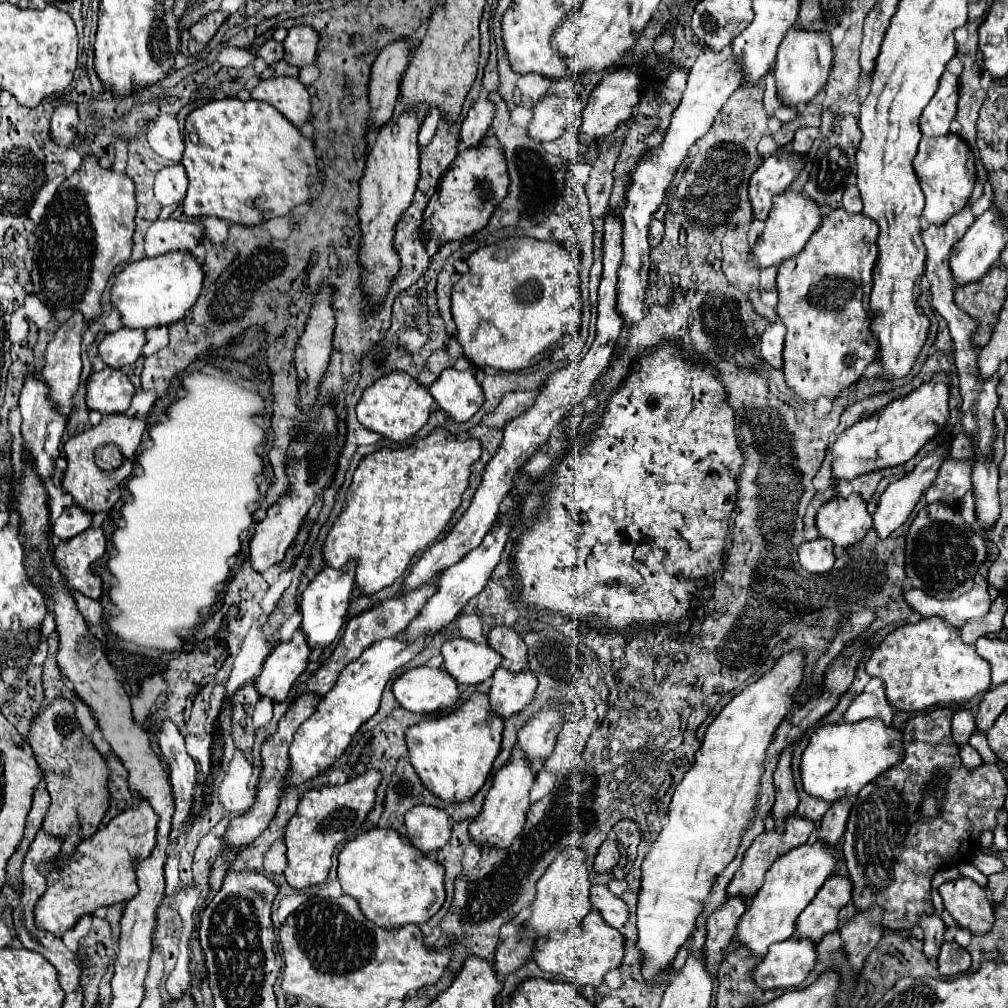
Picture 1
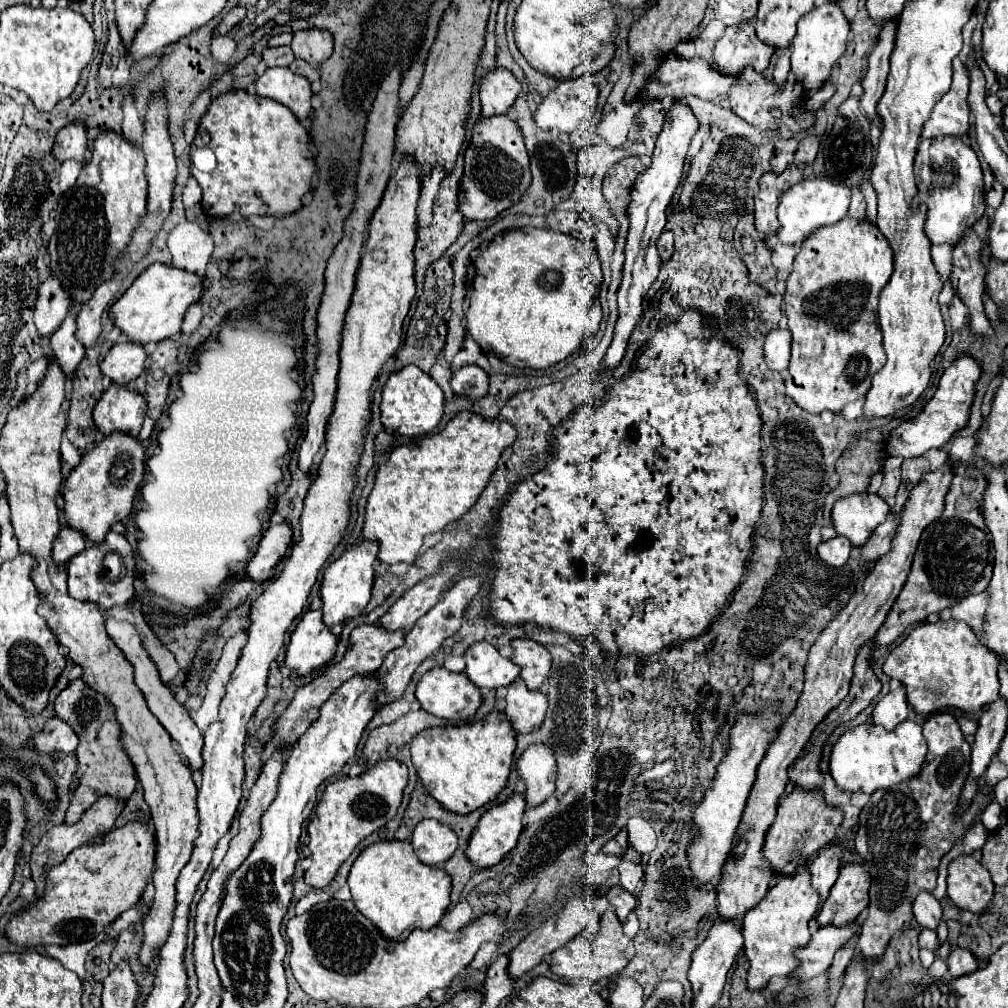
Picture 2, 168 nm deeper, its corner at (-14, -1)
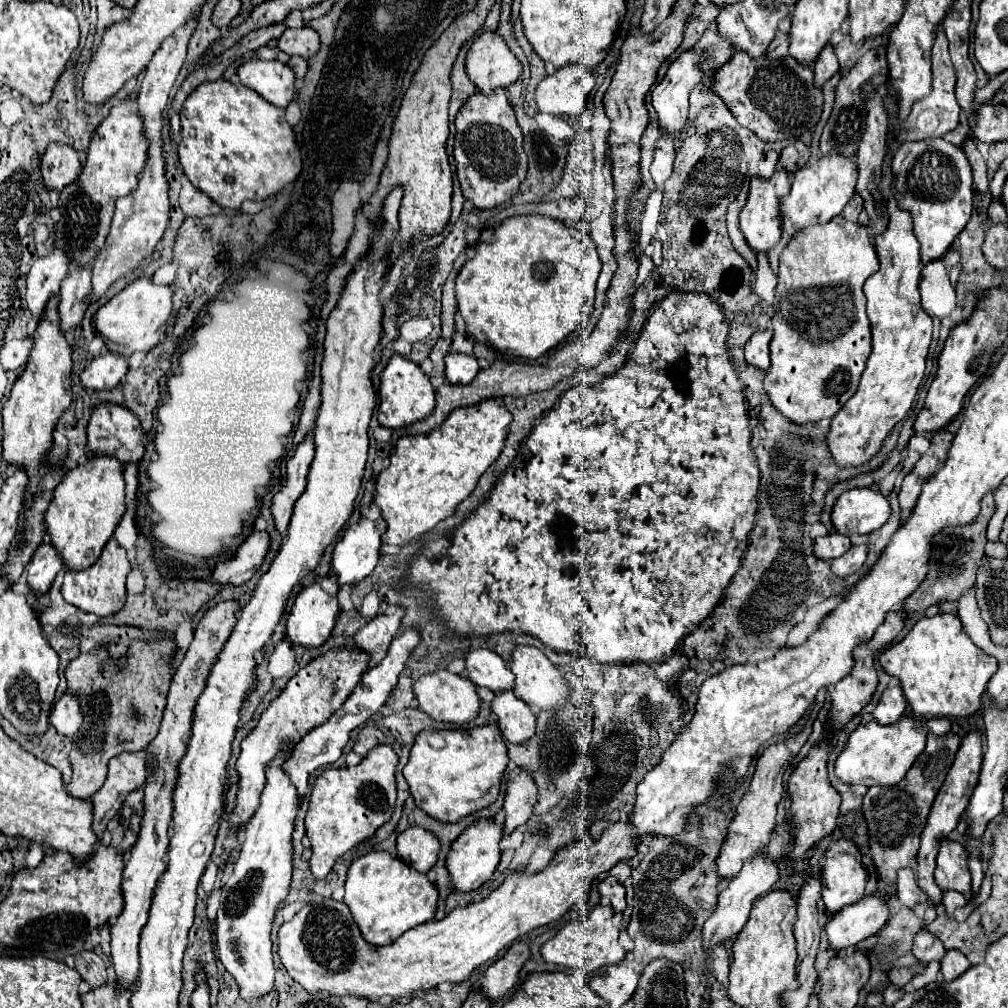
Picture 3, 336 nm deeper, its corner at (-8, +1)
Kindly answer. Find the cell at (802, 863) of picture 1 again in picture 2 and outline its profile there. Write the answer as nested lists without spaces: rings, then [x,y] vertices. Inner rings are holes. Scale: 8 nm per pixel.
[[[800,867],[796,875],[780,879],[776,885],[772,885],[766,893],[766,897],[758,903],[756,909],[750,909],[742,923],[742,935],[744,935],[744,955],[750,963],[746,987],[750,991],[764,989],[772,977],[788,977],[796,971],[798,959],[794,957],[794,951],[804,947],[810,939],[808,923],[814,917],[816,909],[820,905],[820,897],[810,885],[810,873],[806,867]]]

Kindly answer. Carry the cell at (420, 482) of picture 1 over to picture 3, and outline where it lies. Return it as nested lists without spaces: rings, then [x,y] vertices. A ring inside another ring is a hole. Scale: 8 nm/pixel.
[[[490,399],[490,401],[480,401],[478,405],[472,407],[454,409],[438,429],[426,435],[402,435],[396,441],[396,447],[390,455],[390,465],[376,477],[374,505],[380,507],[382,519],[388,523],[388,531],[382,535],[382,543],[408,545],[412,539],[436,527],[442,519],[454,515],[456,507],[474,491],[482,473],[502,453],[510,421],[512,421],[510,411],[500,401]]]

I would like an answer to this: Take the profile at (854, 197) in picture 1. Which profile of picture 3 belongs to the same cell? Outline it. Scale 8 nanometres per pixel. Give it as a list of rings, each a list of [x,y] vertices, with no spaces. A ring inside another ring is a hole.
[[[854,193],[854,197],[848,201],[848,205],[846,205],[846,209],[844,209],[844,213],[842,213],[842,215],[844,215],[848,221],[856,223],[856,221],[858,221],[860,211],[862,211],[862,209],[858,209],[858,193]]]

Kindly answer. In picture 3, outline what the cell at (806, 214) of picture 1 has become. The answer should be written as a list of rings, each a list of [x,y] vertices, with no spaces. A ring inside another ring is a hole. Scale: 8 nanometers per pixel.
[[[838,155],[822,157],[814,163],[804,165],[796,173],[792,173],[792,189],[782,199],[782,219],[792,221],[798,229],[810,225],[824,225],[842,213],[850,197],[854,195],[856,185],[856,161],[844,159]]]

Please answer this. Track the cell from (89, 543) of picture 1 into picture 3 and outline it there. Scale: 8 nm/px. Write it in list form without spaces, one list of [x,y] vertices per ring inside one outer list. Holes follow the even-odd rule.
[[[112,537],[94,565],[80,571],[74,571],[74,569],[66,571],[64,583],[62,583],[62,597],[86,613],[94,613],[98,617],[114,615],[124,607],[124,601],[126,601],[124,583],[128,573],[130,573],[130,561],[126,557],[126,549]]]

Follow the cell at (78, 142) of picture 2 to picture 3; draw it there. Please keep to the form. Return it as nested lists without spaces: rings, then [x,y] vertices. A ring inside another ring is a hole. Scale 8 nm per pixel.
[[[62,143],[48,145],[42,157],[42,177],[44,177],[46,187],[60,191],[70,181],[74,181],[74,177],[78,177],[80,171],[82,167],[80,167],[80,159],[74,147],[62,145]]]

